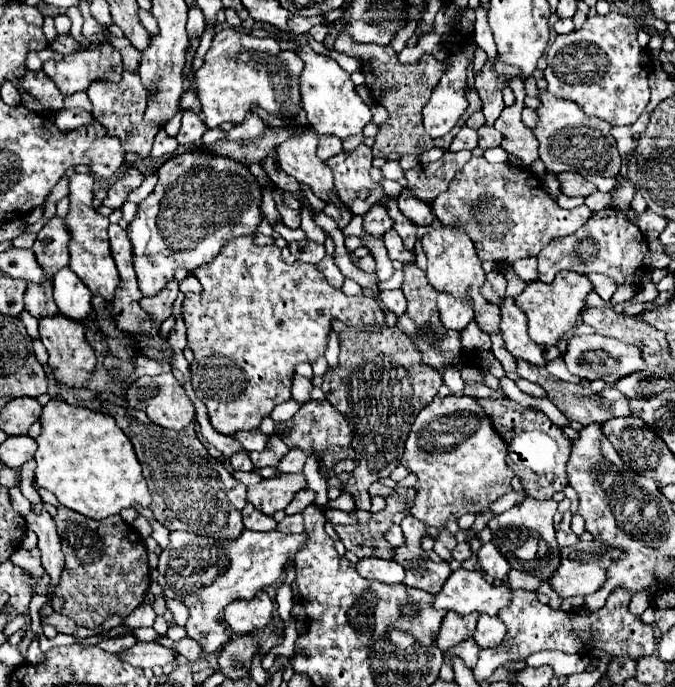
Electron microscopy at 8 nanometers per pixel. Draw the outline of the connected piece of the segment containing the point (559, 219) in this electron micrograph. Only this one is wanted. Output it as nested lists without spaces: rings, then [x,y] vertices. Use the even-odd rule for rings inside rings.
[[[471,157],[465,163],[465,167],[451,181],[449,189],[433,201],[433,213],[443,225],[463,227],[475,243],[481,261],[507,263],[539,255],[551,239],[575,233],[591,217],[587,205],[561,209],[543,189],[541,179],[527,167],[511,163],[491,165],[483,157]],[[489,225],[501,225],[501,231],[505,233],[503,239],[489,239]]]

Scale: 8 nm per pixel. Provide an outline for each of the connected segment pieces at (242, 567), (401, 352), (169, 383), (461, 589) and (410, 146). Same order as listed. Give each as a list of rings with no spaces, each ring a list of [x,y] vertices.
[[[243,529],[233,541],[203,539],[185,531],[171,533],[171,543],[159,555],[159,585],[163,589],[161,599],[179,599],[189,609],[189,619],[185,625],[187,637],[201,645],[203,653],[215,653],[233,637],[231,627],[223,619],[223,609],[235,599],[251,599],[255,591],[267,589],[269,585],[281,581],[287,573],[287,563],[293,561],[295,551],[303,547],[305,535],[285,535],[279,531],[255,533]]]
[[[347,327],[339,333],[339,343],[339,365],[321,377],[321,387],[325,399],[337,407],[339,413],[345,413],[345,419],[355,433],[351,447],[357,453],[357,467],[353,471],[355,485],[351,485],[351,493],[355,495],[357,509],[370,511],[372,504],[367,487],[381,477],[389,477],[389,473],[399,465],[413,417],[437,395],[441,377],[433,367],[423,363],[415,343],[397,327]]]
[[[161,373],[155,377],[139,377],[127,391],[127,403],[133,409],[145,411],[147,417],[165,429],[173,429],[173,431],[181,431],[183,427],[187,427],[189,423],[195,421],[195,407],[191,403],[191,399],[185,395],[185,389],[175,381],[173,373]]]
[[[457,569],[435,595],[433,607],[459,615],[469,615],[473,611],[497,615],[497,611],[507,605],[507,599],[511,599],[511,589],[507,585],[493,587],[483,579],[481,571]]]
[[[339,33],[335,39],[335,51],[341,51],[349,57],[359,59],[361,63],[361,73],[365,75],[365,83],[371,89],[373,99],[383,105],[389,113],[389,119],[379,125],[379,133],[375,137],[373,145],[373,157],[387,157],[391,153],[399,155],[419,155],[431,147],[437,147],[435,139],[431,139],[423,131],[421,123],[421,109],[429,103],[433,87],[439,83],[443,71],[447,65],[443,61],[437,61],[433,55],[425,53],[417,63],[403,65],[397,59],[397,53],[389,45],[367,45],[367,43],[355,43],[347,33]]]

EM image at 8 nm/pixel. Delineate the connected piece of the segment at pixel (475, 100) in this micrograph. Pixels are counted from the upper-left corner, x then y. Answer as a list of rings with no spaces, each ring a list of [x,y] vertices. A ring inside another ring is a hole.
[[[467,89],[467,93],[471,93],[471,101],[469,101],[469,107],[467,107],[467,111],[465,111],[465,115],[463,115],[461,123],[465,123],[465,121],[467,121],[467,117],[469,117],[471,113],[481,111],[481,107],[483,107],[483,103],[481,103],[481,99],[479,99],[479,95],[477,95],[477,91],[475,91],[475,89]]]

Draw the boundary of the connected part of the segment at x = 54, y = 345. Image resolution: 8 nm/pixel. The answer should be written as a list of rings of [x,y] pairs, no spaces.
[[[57,315],[55,319],[41,319],[39,333],[41,333],[41,341],[49,353],[49,365],[53,367],[55,379],[65,387],[85,389],[85,385],[95,369],[95,363],[97,363],[95,351],[87,343],[85,329],[79,327],[79,323],[71,323],[71,319],[63,319],[63,315]]]

